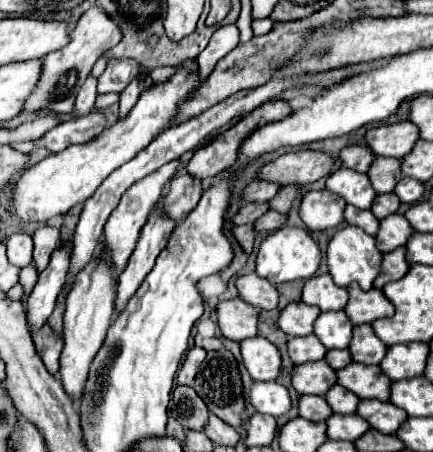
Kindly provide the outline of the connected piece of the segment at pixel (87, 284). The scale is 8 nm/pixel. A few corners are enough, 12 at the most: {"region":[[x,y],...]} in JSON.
{"region":[[97,253],[67,295],[59,375],[73,401],[115,313]]}

